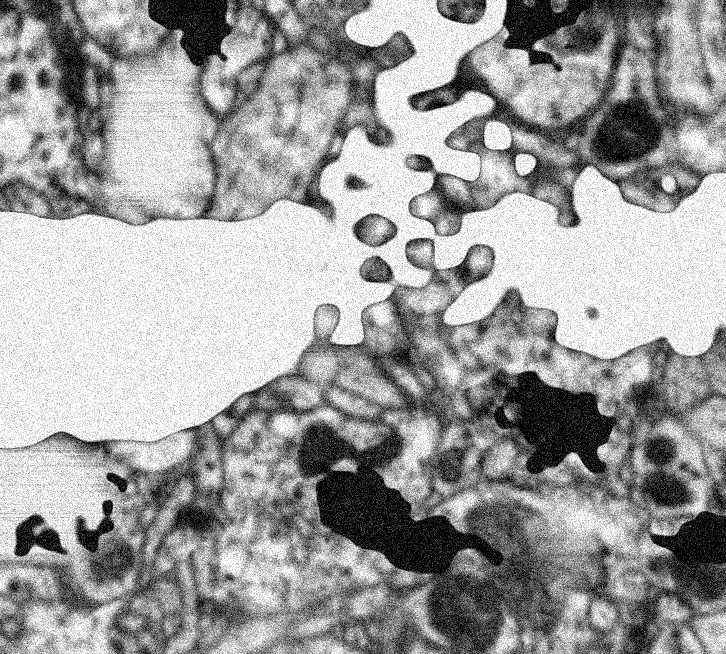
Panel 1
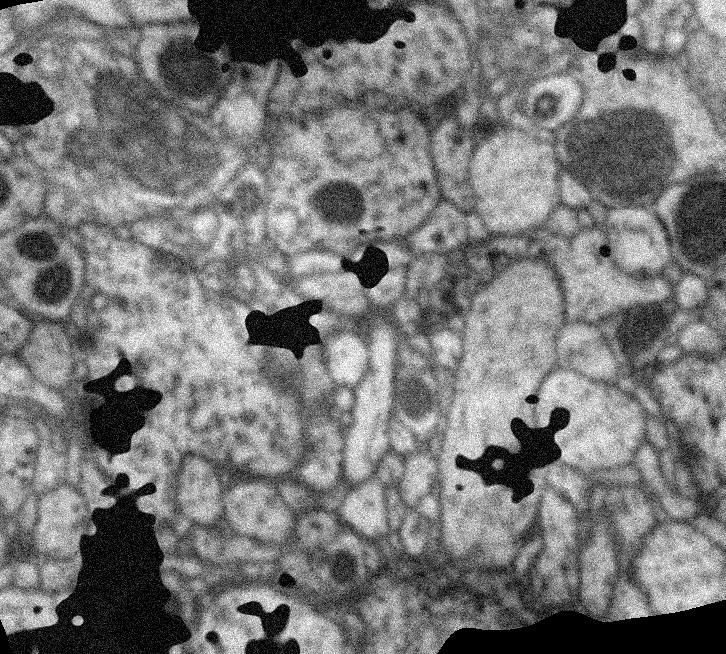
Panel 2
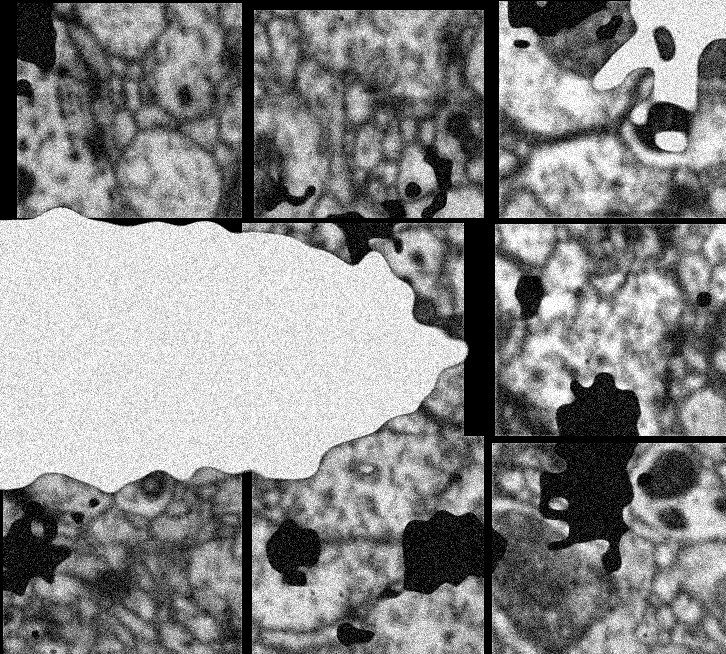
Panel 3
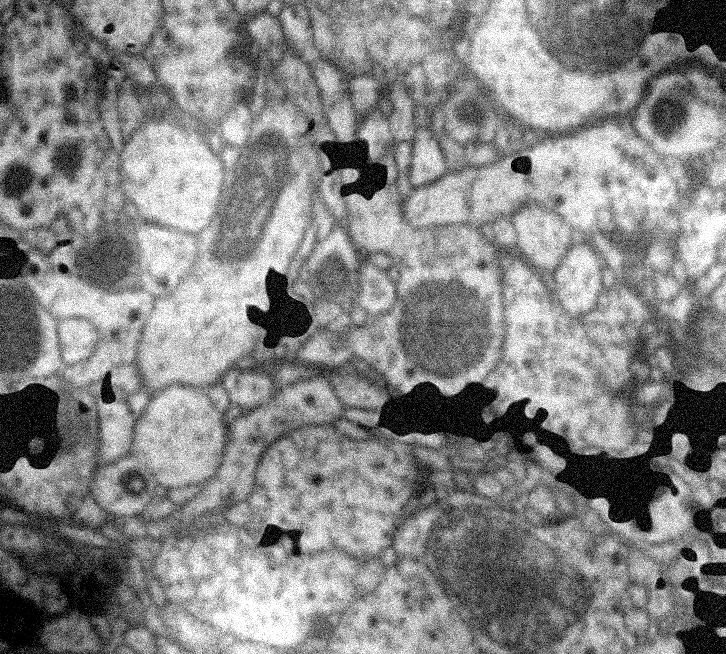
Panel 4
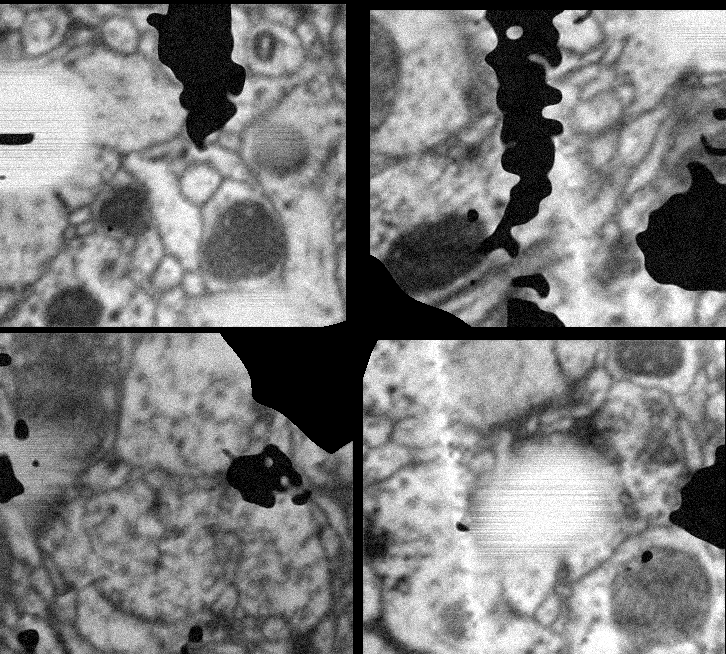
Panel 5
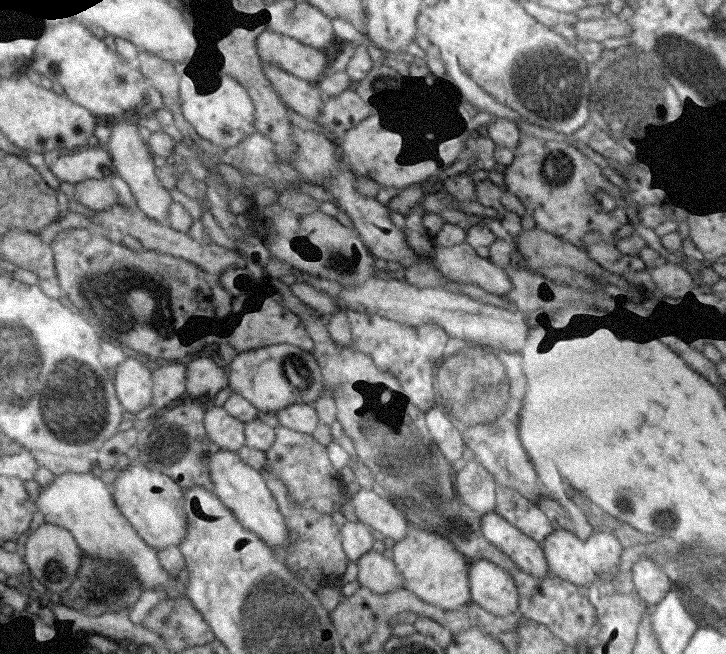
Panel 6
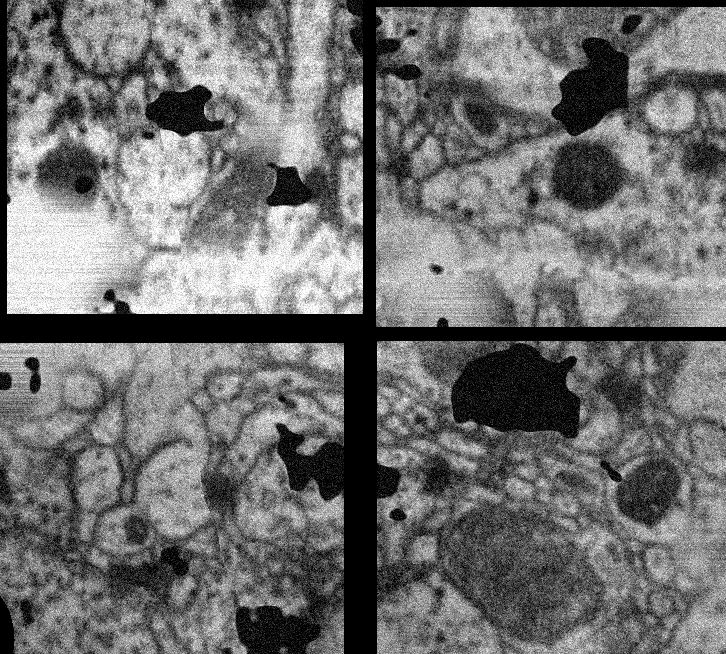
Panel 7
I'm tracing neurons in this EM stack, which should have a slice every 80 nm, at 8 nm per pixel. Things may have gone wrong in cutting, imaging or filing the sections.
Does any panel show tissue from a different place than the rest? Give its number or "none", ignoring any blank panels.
6

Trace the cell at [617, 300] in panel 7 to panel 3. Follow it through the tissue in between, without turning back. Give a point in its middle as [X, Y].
[565, 278]

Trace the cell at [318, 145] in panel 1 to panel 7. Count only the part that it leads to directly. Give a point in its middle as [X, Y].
[232, 295]

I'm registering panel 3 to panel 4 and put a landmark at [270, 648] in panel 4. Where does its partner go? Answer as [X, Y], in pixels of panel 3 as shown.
[300, 640]

